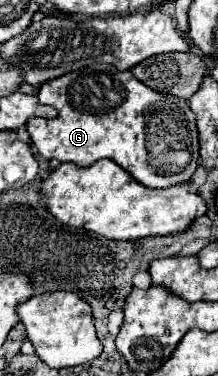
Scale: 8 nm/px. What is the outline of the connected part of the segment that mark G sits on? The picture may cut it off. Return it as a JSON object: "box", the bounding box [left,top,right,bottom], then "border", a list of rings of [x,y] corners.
{"box":[27,63,199,189],"border":[[[95,63],[43,83],[37,97],[43,105],[53,105],[59,111],[55,119],[27,121],[31,143],[47,161],[71,161],[87,167],[107,157],[153,189],[189,181],[199,165],[199,139],[189,103],[145,87],[131,71]]]}

